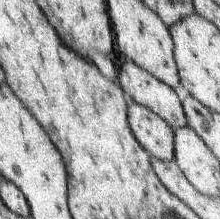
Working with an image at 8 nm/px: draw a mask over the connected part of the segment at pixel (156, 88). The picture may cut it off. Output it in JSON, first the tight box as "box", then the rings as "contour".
{"box":[117,59,186,130],"contour":[[[126,59],[117,69],[125,94],[141,106],[158,114],[173,130],[186,125],[186,116],[178,94],[132,60]]]}

